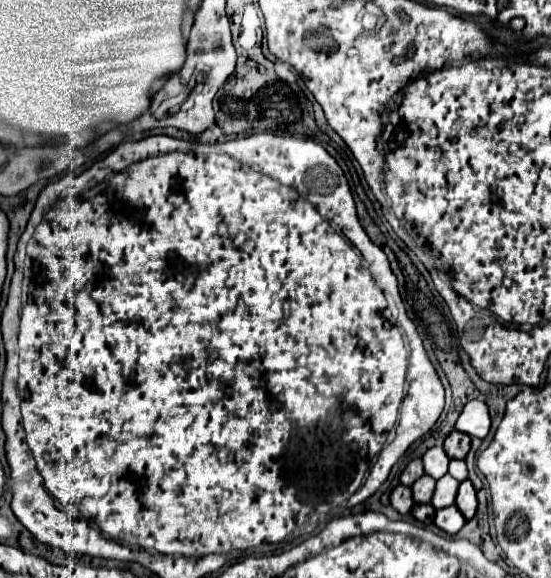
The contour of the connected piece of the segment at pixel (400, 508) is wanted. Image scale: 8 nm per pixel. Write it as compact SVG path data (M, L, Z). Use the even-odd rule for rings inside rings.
M398 485L392 495L390 495L390 503L392 507L398 511L398 513L410 513L410 509L414 507L414 501L412 501L412 489L406 487L406 485Z

